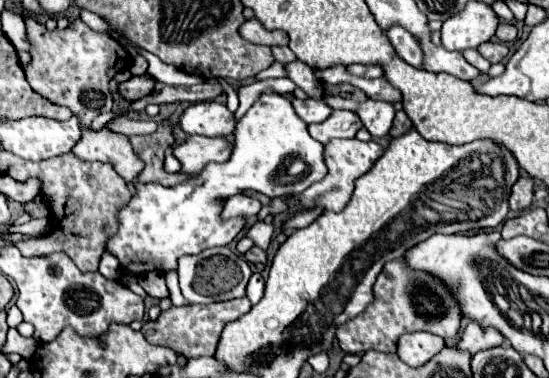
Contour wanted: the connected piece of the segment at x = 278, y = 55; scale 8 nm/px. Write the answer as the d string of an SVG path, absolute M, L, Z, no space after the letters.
M274 46L272 48L272 52L274 52L274 58L278 60L278 62L284 62L284 64L288 64L288 62L294 62L296 60L296 54L288 48L288 46Z

